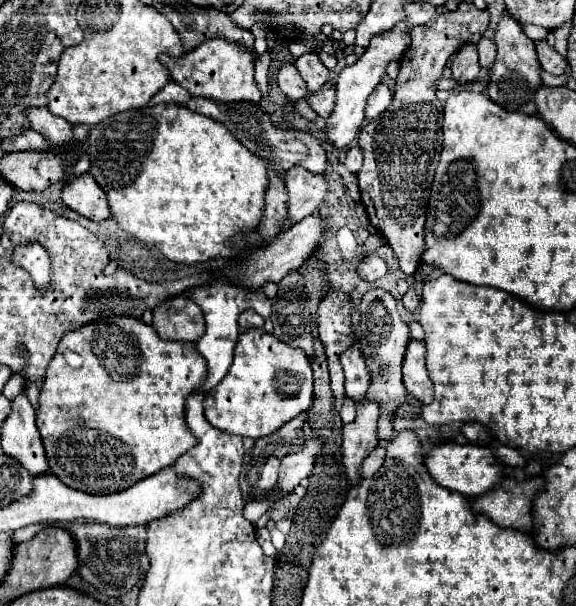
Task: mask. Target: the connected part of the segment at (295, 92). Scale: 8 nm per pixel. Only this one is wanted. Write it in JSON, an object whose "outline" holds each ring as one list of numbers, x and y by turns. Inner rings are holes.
{"outline":[[285,63,281,69,279,69,279,75,277,75,277,85,279,89,293,101,297,99,303,99,307,95,307,87,297,71,297,67,293,63]]}

